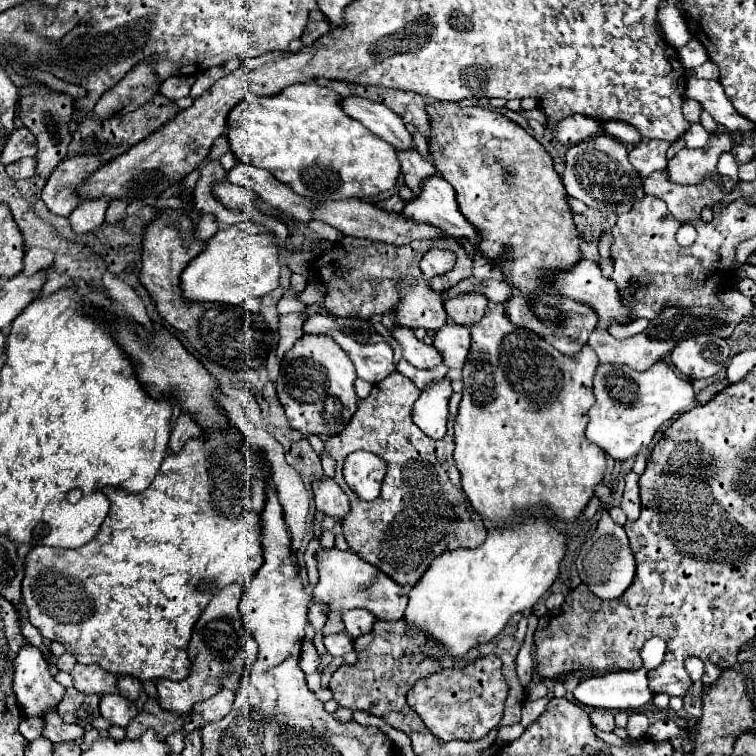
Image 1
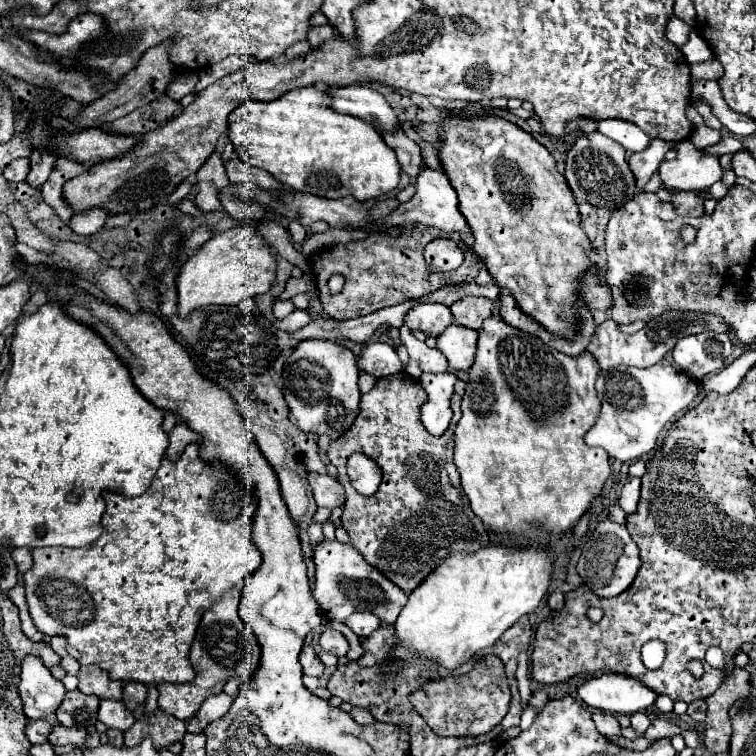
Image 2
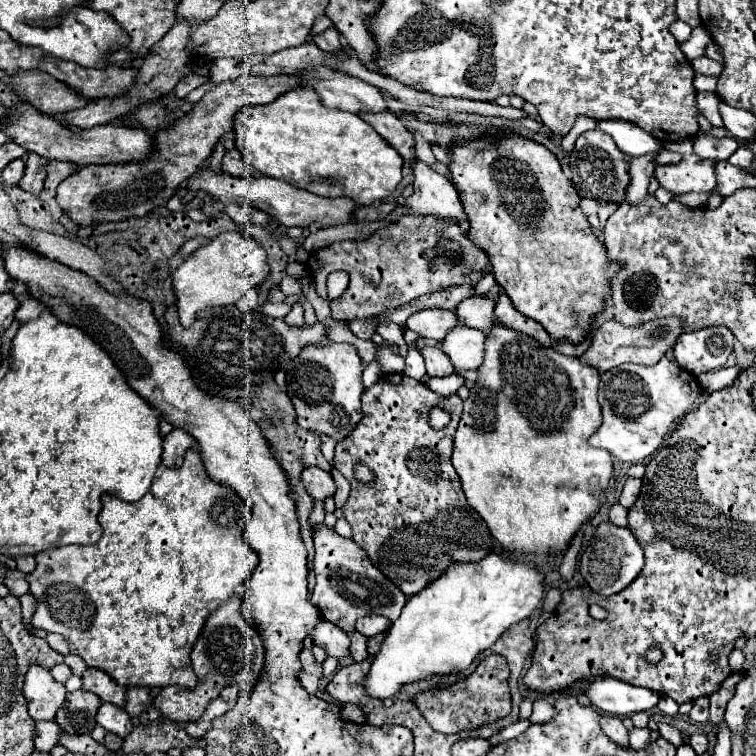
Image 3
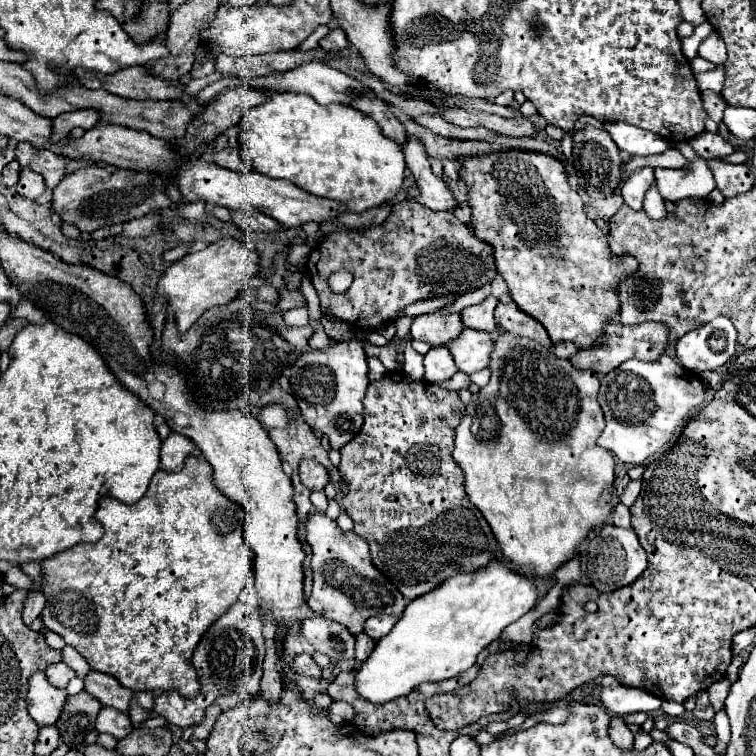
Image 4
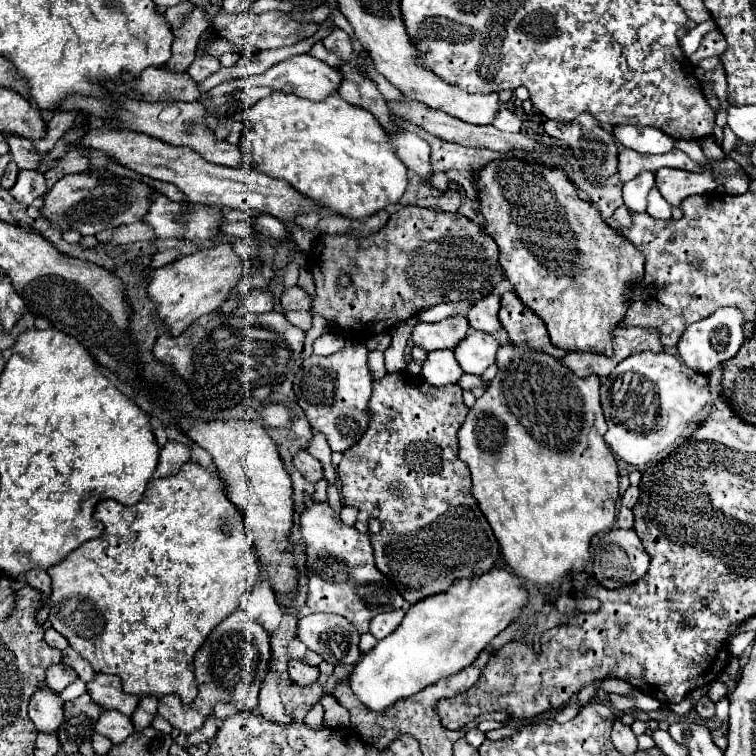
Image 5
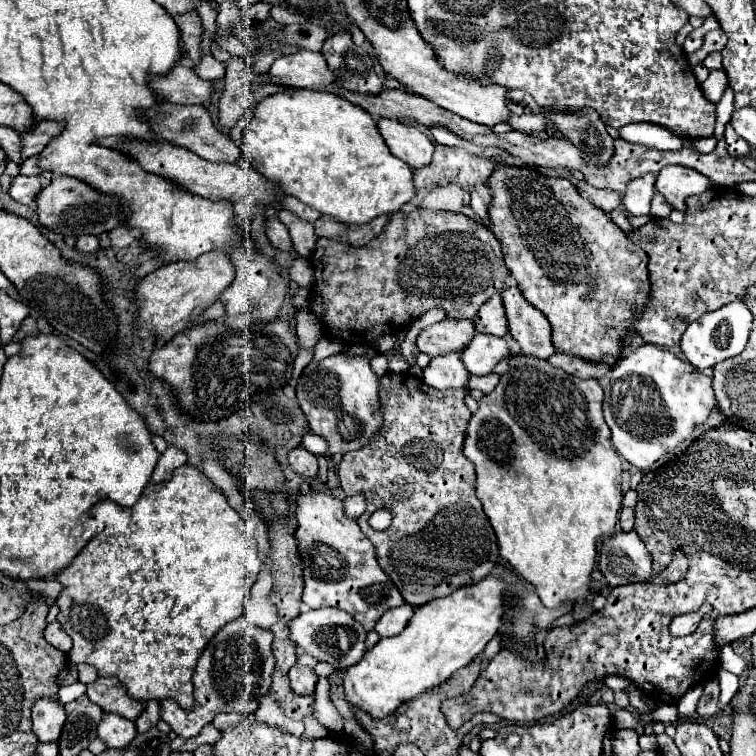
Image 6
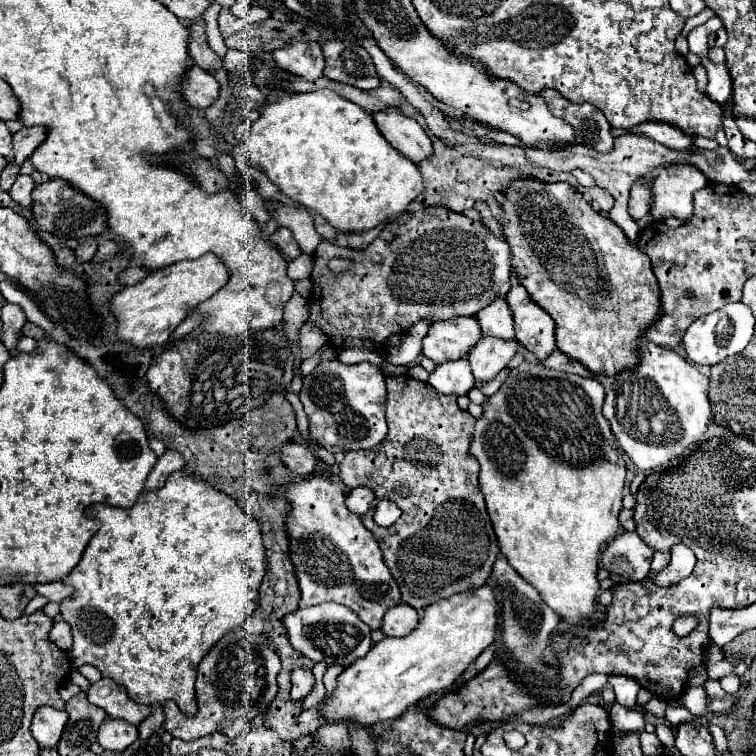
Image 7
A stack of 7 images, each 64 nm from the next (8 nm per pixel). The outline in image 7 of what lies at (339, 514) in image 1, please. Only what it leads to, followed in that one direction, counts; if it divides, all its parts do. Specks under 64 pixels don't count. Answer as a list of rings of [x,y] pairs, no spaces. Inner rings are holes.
[[[286,442],[282,446],[282,462],[286,464],[286,468],[296,474],[296,476],[310,476],[316,470],[316,454],[298,442]]]

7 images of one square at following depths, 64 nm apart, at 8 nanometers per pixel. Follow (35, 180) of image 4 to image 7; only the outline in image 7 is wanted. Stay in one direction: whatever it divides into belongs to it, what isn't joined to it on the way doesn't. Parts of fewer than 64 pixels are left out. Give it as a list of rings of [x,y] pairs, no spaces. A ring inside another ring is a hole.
[[[18,174],[18,178],[16,178],[16,182],[14,182],[14,186],[10,188],[10,196],[12,196],[12,200],[14,202],[18,202],[22,208],[30,208],[30,204],[32,204],[32,190],[36,188],[36,184],[34,184],[34,180],[30,178],[30,176],[22,176],[22,174]]]

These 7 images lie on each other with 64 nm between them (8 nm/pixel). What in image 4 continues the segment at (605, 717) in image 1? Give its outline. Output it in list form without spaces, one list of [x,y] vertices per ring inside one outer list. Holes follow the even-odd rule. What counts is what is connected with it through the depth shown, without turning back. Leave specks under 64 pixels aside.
[[[614,716],[610,720],[610,726],[608,726],[608,736],[612,738],[612,742],[622,748],[622,750],[630,750],[632,748],[632,742],[634,742],[634,734],[630,732],[628,724],[620,718],[620,716]]]

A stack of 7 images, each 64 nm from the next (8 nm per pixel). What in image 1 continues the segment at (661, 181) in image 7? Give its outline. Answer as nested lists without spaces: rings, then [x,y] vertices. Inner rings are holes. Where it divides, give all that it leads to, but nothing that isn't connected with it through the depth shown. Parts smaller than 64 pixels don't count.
[[[714,132],[704,148],[692,150],[682,148],[670,162],[668,174],[674,184],[698,184],[706,176],[716,174],[716,162],[720,154],[734,148],[734,138],[730,132]]]

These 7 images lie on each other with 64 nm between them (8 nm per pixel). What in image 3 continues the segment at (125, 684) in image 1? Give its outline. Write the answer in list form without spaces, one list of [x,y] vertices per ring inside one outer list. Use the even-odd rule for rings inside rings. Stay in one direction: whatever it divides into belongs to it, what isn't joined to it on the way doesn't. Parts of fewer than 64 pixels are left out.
[[[134,686],[134,688],[128,688],[126,690],[126,706],[124,710],[136,718],[144,712],[144,708],[150,706],[150,690],[144,688],[144,686]]]

